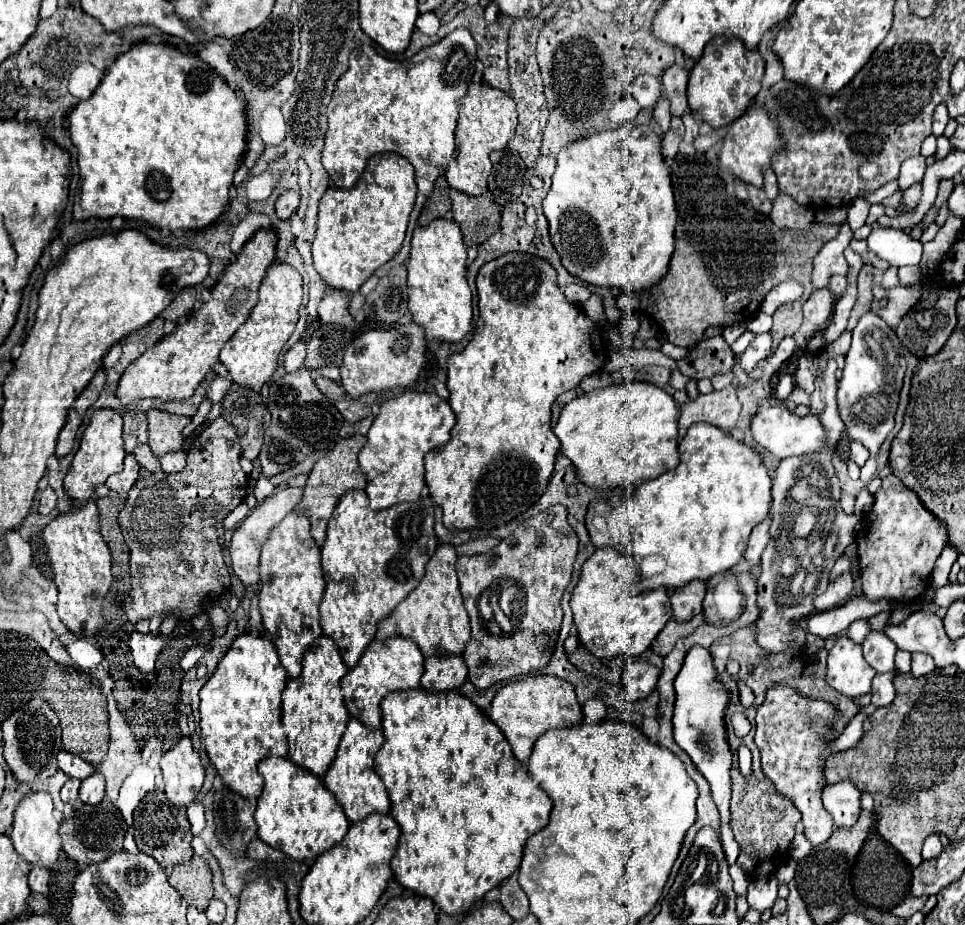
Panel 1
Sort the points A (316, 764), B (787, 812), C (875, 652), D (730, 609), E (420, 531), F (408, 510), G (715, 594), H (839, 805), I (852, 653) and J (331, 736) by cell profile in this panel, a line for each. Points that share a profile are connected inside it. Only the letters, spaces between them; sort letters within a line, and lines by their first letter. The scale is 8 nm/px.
A J
B
C
D G
E F
H
I

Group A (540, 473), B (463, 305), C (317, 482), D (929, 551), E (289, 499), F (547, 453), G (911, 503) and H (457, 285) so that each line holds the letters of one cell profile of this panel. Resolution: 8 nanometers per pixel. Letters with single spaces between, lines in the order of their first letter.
A F
B H
C
D G
E

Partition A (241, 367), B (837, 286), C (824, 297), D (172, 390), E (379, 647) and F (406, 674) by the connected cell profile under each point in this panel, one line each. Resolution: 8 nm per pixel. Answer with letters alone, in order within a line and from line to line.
A
B
C
D
E F

